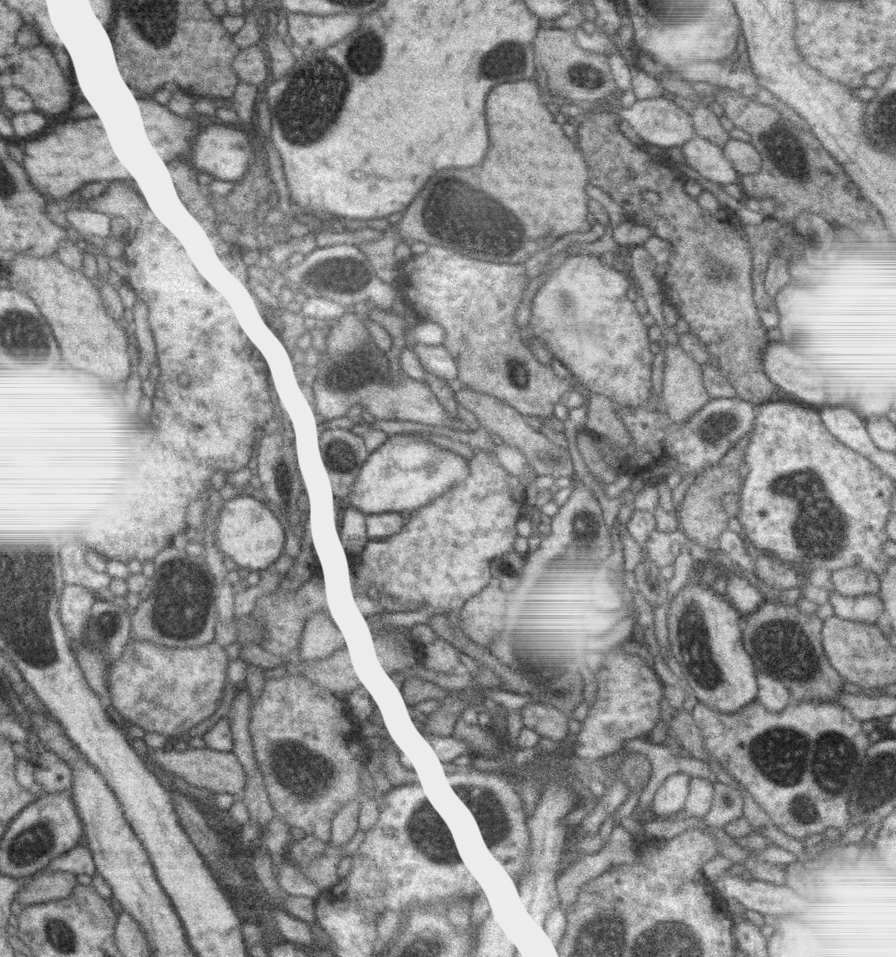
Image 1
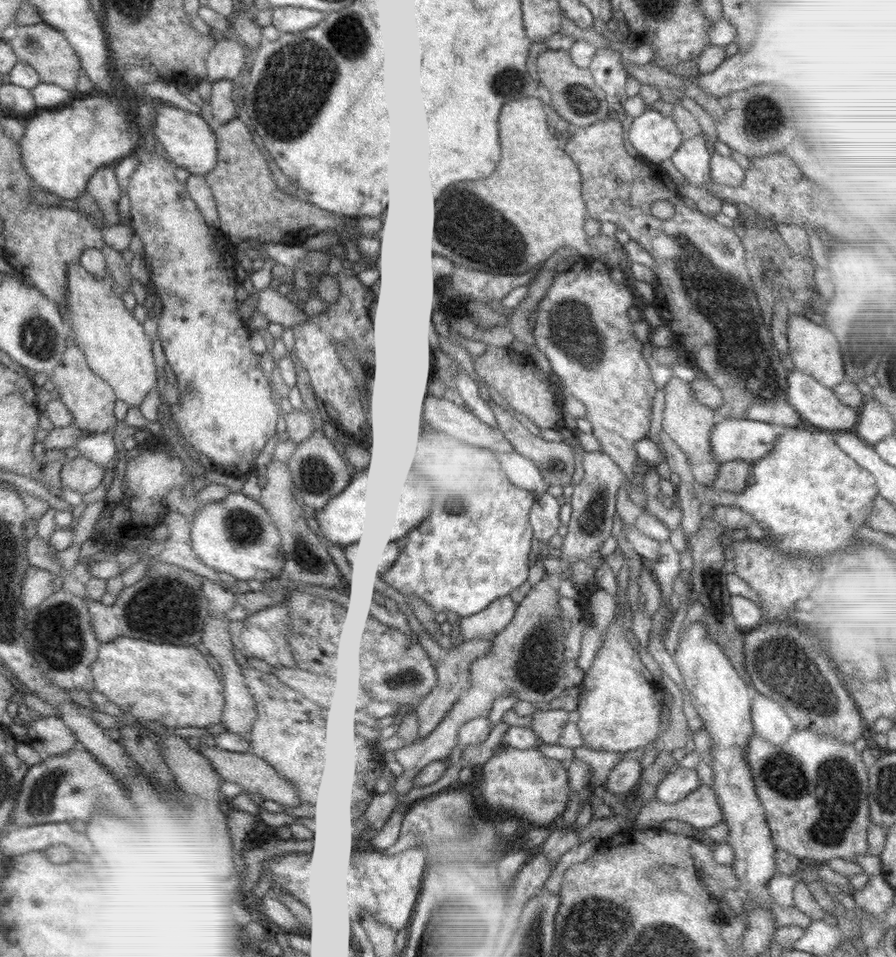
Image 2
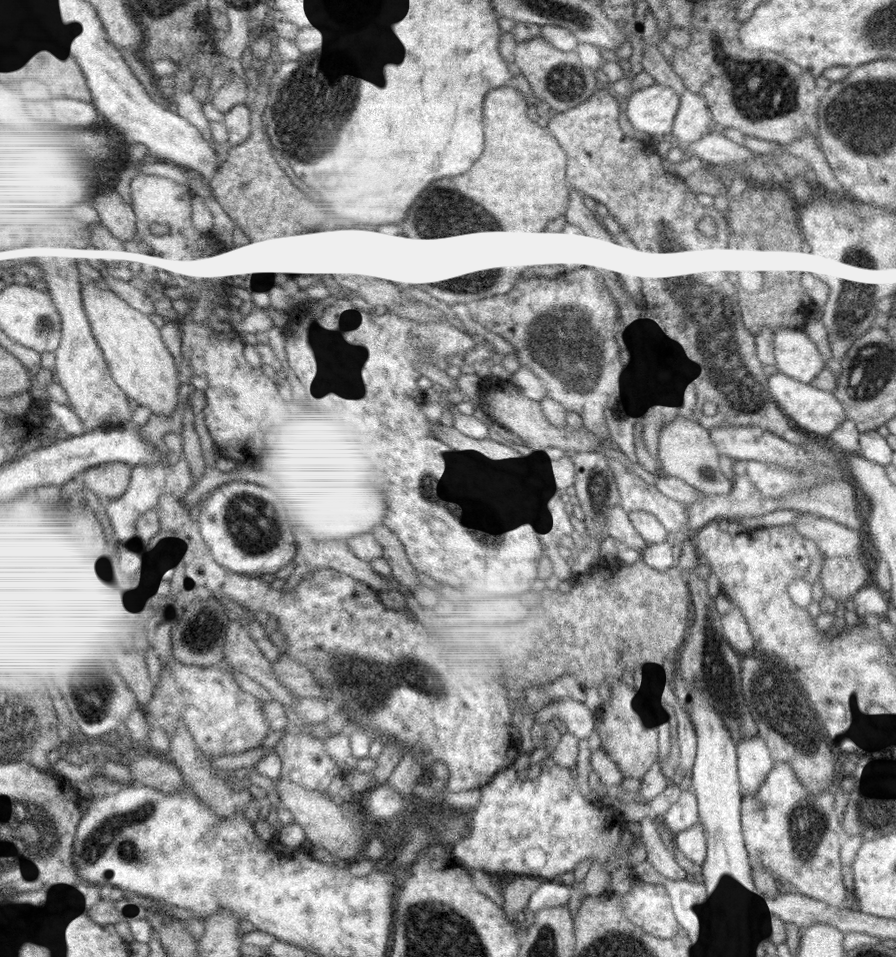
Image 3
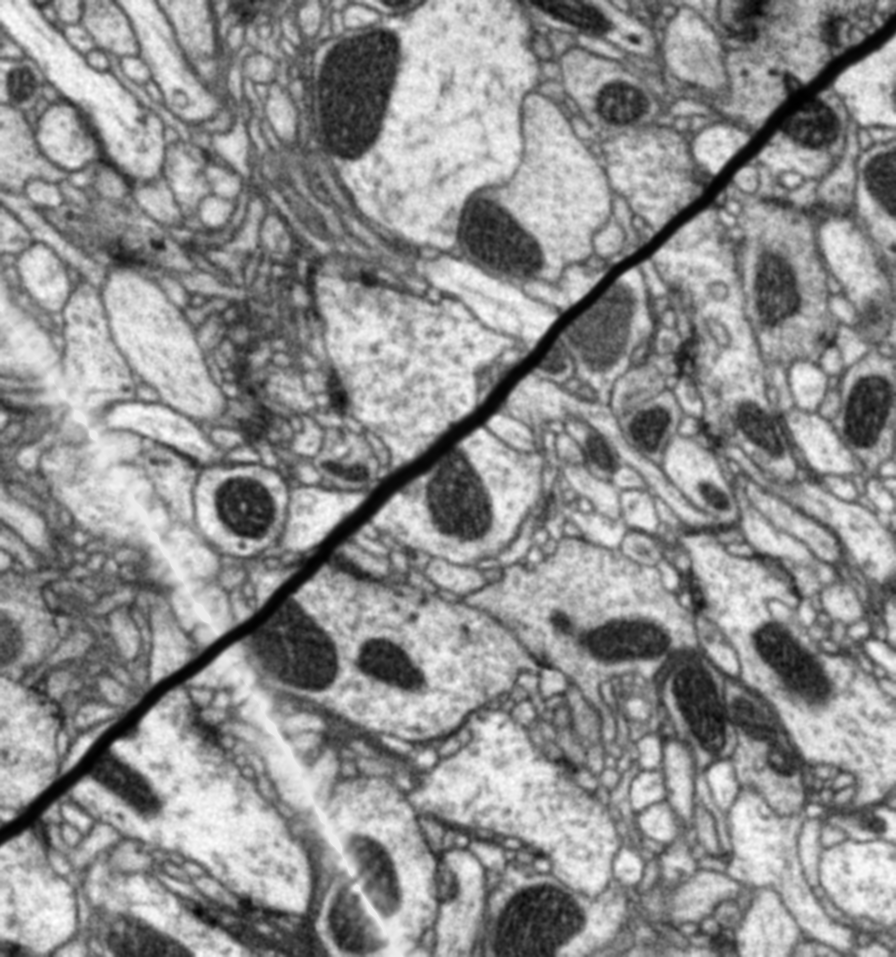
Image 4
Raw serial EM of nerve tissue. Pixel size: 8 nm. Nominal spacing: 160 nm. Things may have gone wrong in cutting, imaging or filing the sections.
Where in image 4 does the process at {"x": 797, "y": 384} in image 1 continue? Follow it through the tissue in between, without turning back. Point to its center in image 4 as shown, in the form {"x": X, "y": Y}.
{"x": 824, "y": 452}

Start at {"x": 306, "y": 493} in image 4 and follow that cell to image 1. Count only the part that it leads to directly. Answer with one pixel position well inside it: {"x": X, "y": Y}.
{"x": 408, "y": 472}

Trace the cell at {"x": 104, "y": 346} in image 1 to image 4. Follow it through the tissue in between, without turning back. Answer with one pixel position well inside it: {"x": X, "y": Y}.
{"x": 152, "y": 334}

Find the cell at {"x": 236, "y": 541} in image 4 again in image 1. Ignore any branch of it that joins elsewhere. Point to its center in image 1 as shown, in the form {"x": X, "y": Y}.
{"x": 246, "y": 530}

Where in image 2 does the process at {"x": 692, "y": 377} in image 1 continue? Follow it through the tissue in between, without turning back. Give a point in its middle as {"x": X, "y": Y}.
{"x": 687, "y": 423}

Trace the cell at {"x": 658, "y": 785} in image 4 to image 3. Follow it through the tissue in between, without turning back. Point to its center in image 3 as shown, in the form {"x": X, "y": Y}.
{"x": 684, "y": 813}

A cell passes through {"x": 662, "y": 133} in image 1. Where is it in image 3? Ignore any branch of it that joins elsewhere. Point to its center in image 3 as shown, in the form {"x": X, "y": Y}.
{"x": 652, "y": 109}

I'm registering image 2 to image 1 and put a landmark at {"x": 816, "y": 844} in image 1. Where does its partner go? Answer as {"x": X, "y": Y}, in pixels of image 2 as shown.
{"x": 823, "y": 862}

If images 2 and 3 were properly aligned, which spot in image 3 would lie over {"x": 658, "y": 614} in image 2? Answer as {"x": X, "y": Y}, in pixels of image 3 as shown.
{"x": 656, "y": 625}

